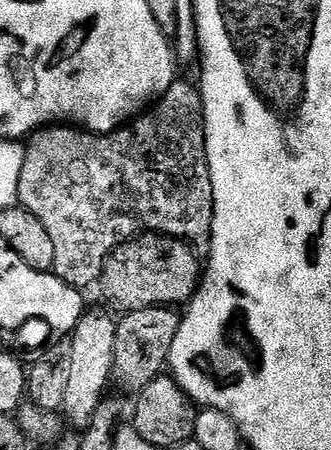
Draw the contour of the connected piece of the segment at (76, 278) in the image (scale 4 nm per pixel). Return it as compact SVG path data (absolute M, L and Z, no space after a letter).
M175 82L165 94L158 97L153 107L141 113L130 123L123 124L114 132L87 132L77 126L39 128L29 137L25 151L23 169L20 173L18 204L32 214L36 214L36 218L40 218L40 222L44 222L56 249L53 275L60 277L71 289L86 288L89 284L97 285L102 279L102 268L114 249L120 244L125 244L127 240L134 239L143 230L150 234L174 236L178 240L185 240L195 250L209 249L212 238L212 222L214 221L214 191L212 190L208 158L206 157L206 119L204 118L202 94L195 85L193 88L190 84Z

